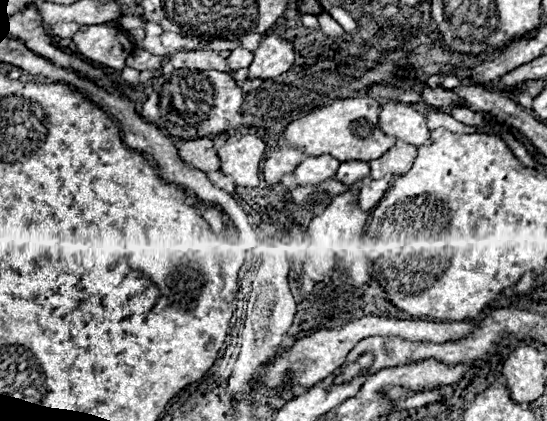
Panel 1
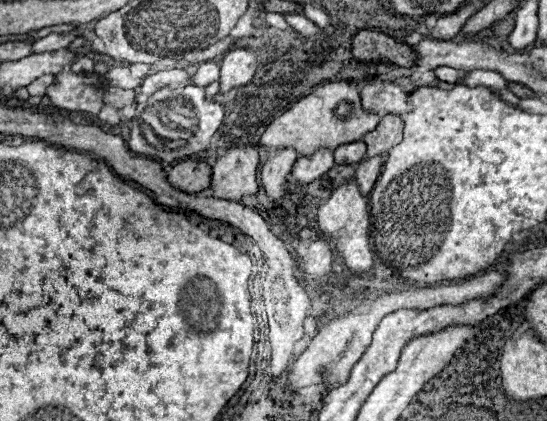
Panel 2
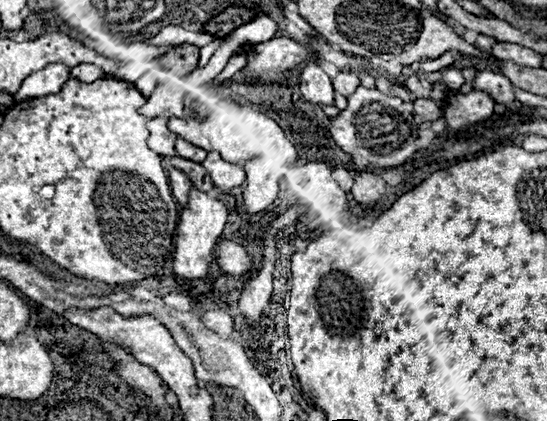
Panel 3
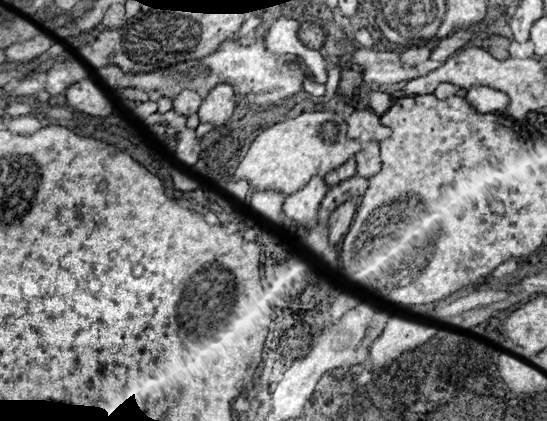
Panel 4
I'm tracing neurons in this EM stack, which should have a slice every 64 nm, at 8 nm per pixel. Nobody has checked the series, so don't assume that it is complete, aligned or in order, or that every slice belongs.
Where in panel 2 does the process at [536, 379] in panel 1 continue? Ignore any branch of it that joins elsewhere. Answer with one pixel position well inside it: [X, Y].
[545, 312]

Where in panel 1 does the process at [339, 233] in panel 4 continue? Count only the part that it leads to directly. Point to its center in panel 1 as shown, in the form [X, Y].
[370, 196]

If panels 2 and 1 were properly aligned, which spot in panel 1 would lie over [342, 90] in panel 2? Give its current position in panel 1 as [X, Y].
[363, 110]

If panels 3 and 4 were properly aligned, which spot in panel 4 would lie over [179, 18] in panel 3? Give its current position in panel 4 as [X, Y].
[357, 30]

